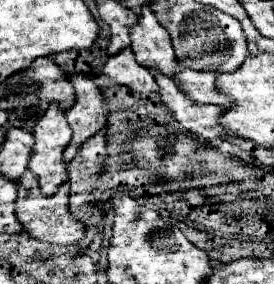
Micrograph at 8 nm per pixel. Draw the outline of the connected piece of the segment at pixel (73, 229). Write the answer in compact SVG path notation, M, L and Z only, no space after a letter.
M63 184L53 196L39 196L19 200L17 218L25 232L41 242L51 244L75 244L79 242L87 226L77 222L69 212L69 186Z

